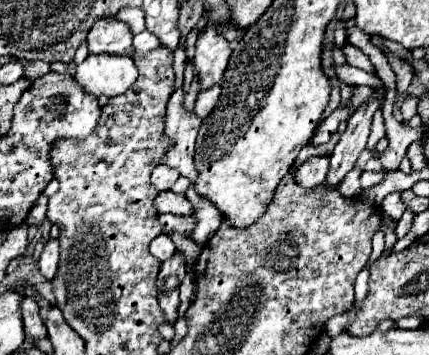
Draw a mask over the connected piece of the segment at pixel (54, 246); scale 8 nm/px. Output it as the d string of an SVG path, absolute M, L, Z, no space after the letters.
M50 238L42 250L40 260L38 260L38 268L48 280L52 280L52 276L56 274L56 268L58 268L58 248L60 248L58 240Z

